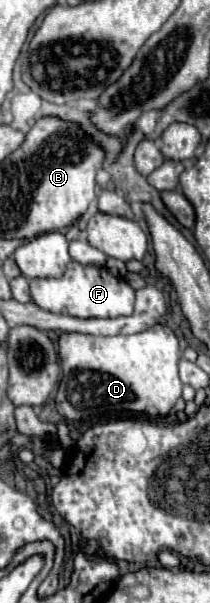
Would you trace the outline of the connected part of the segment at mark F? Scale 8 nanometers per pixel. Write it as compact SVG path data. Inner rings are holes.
M77 261L67 265L67 271L59 279L33 279L31 285L31 299L43 311L57 313L57 315L71 315L79 319L107 319L119 315L131 315L135 303L135 291L125 283L125 279L111 275L105 267L87 267Z

